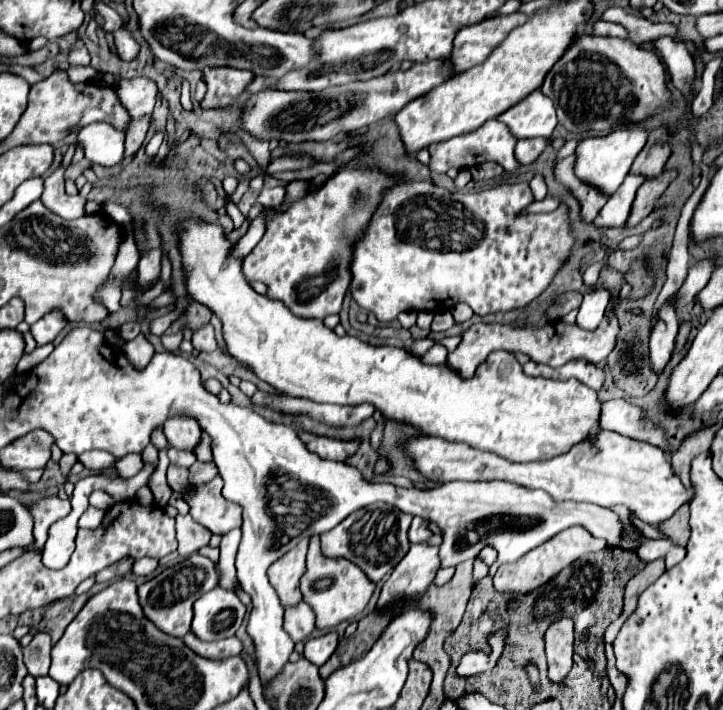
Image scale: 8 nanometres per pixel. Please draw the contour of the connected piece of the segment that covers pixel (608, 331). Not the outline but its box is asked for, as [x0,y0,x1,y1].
[447,316,619,376]

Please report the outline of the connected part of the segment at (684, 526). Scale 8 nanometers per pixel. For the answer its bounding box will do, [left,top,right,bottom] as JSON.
[657,506,689,546]

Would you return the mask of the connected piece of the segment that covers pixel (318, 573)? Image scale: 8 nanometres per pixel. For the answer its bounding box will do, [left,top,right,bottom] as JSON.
[301,536,375,630]

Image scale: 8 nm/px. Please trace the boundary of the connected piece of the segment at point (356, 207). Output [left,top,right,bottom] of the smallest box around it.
[243,170,397,320]

